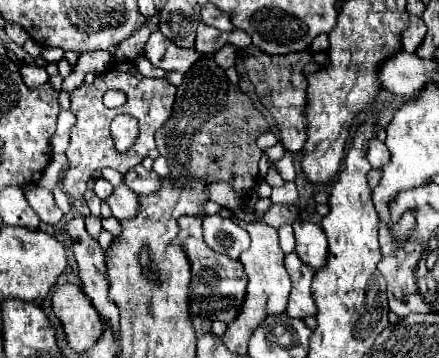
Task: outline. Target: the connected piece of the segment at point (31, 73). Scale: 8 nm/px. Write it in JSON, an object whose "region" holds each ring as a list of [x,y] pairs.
{"region":[[[20,64],[20,74],[30,88],[36,88],[38,84],[46,84],[50,78],[42,66],[34,66],[34,64]]]}

